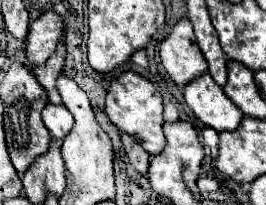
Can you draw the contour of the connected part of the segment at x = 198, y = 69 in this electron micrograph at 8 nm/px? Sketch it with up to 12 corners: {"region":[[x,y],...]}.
{"region":[[188,18],[160,44],[170,78],[184,86],[204,74],[206,60]]}

